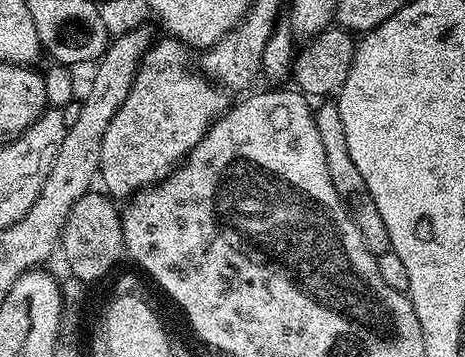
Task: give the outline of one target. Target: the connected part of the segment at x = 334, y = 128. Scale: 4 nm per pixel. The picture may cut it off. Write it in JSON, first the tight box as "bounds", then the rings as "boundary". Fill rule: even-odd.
{"bounds":[313,102,391,257],"boundary":[[[321,102],[316,105],[313,117],[315,130],[319,130],[319,142],[323,142],[323,158],[327,158],[327,174],[331,174],[331,186],[335,186],[335,194],[349,211],[351,222],[363,234],[363,243],[375,257],[387,254],[391,250],[391,234],[387,234],[387,225],[383,222],[383,214],[379,214],[379,206],[375,206],[375,198],[371,198],[371,190],[367,190],[367,182],[363,174],[355,166],[351,158],[351,150],[347,150],[347,133],[343,130],[343,117],[339,115],[336,102]]]}

